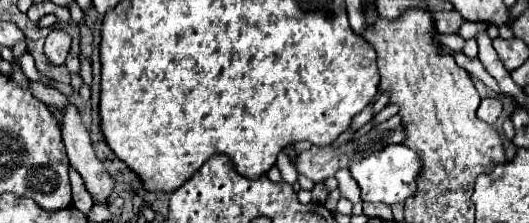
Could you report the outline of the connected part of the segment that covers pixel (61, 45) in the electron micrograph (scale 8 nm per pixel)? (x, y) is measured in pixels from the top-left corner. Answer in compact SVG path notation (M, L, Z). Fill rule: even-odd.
M54 30L50 32L50 36L46 38L46 44L44 44L44 54L48 58L48 62L52 66L62 66L68 52L70 52L70 36L62 30Z

